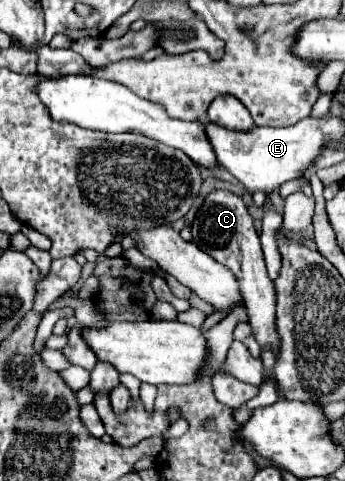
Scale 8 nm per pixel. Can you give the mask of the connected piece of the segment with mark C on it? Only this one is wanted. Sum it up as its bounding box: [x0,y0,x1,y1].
[191,190,281,356]

